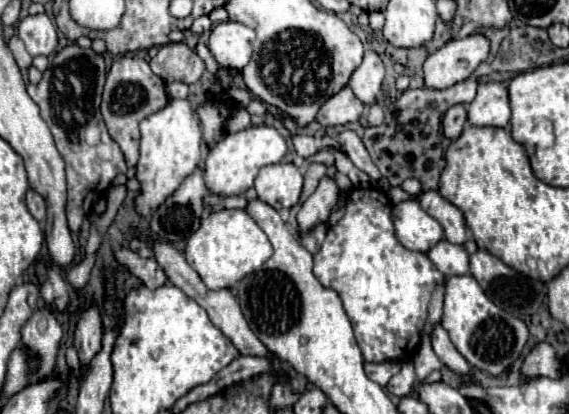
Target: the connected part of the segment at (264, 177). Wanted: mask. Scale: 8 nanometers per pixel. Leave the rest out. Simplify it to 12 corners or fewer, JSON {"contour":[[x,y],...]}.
{"contour":[[291,162],[263,166],[257,198],[275,210],[299,202],[303,176]]}

